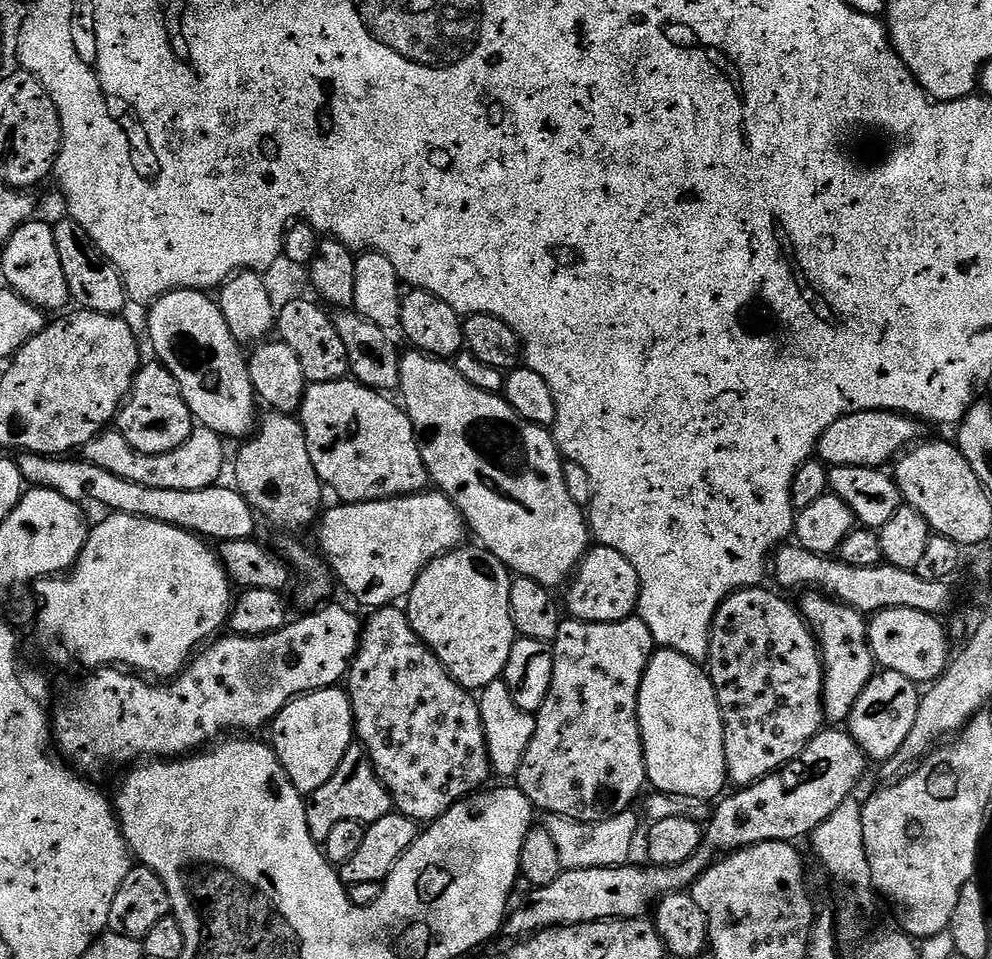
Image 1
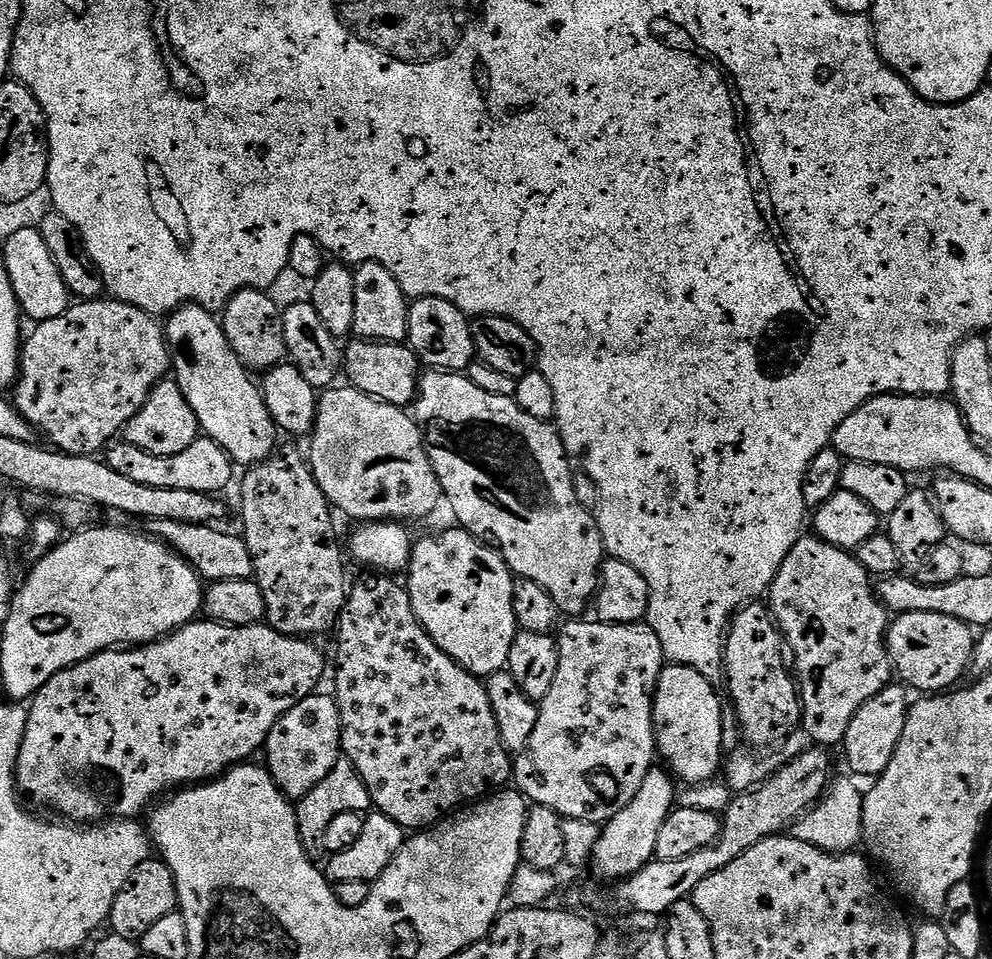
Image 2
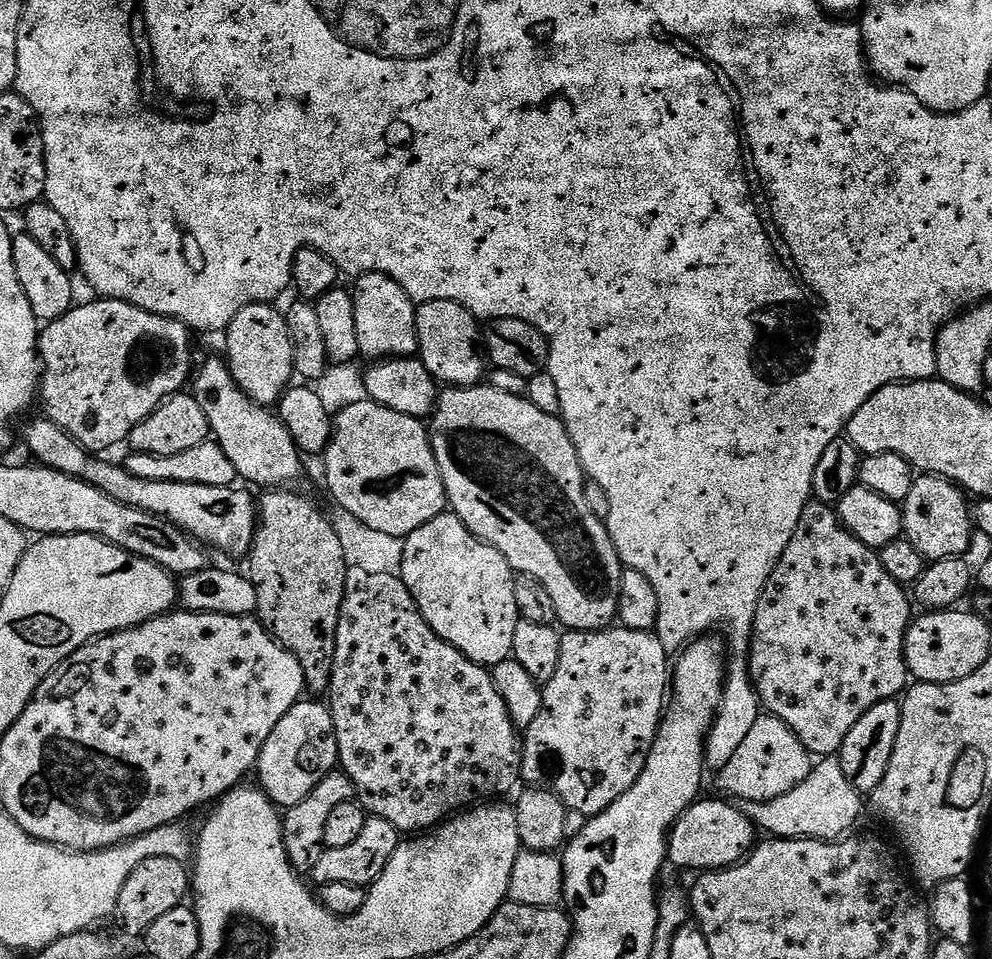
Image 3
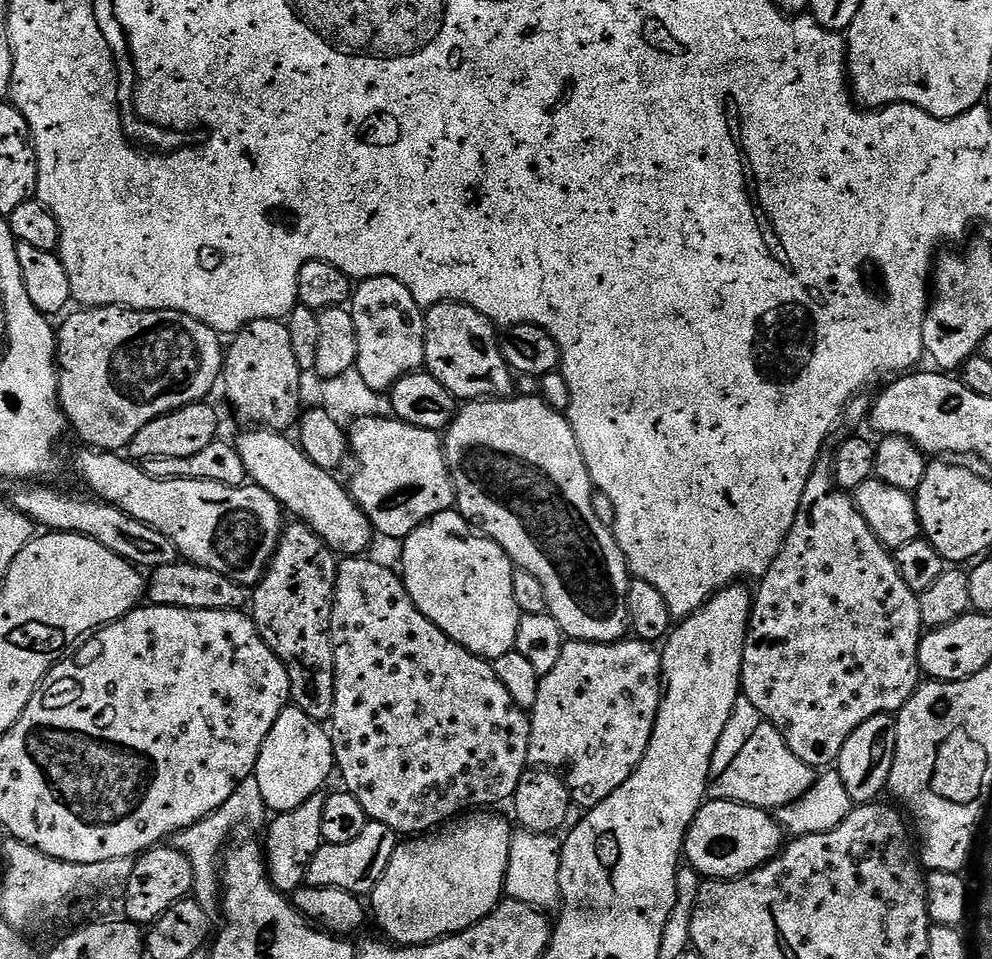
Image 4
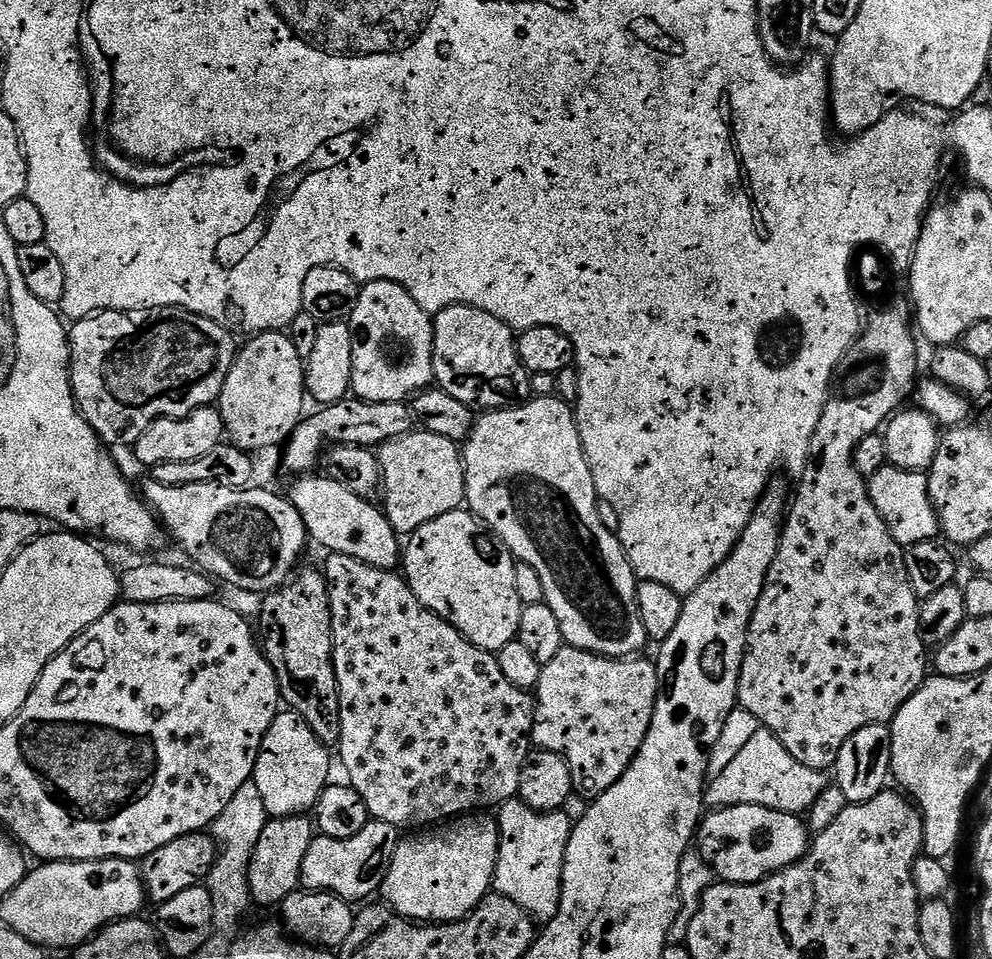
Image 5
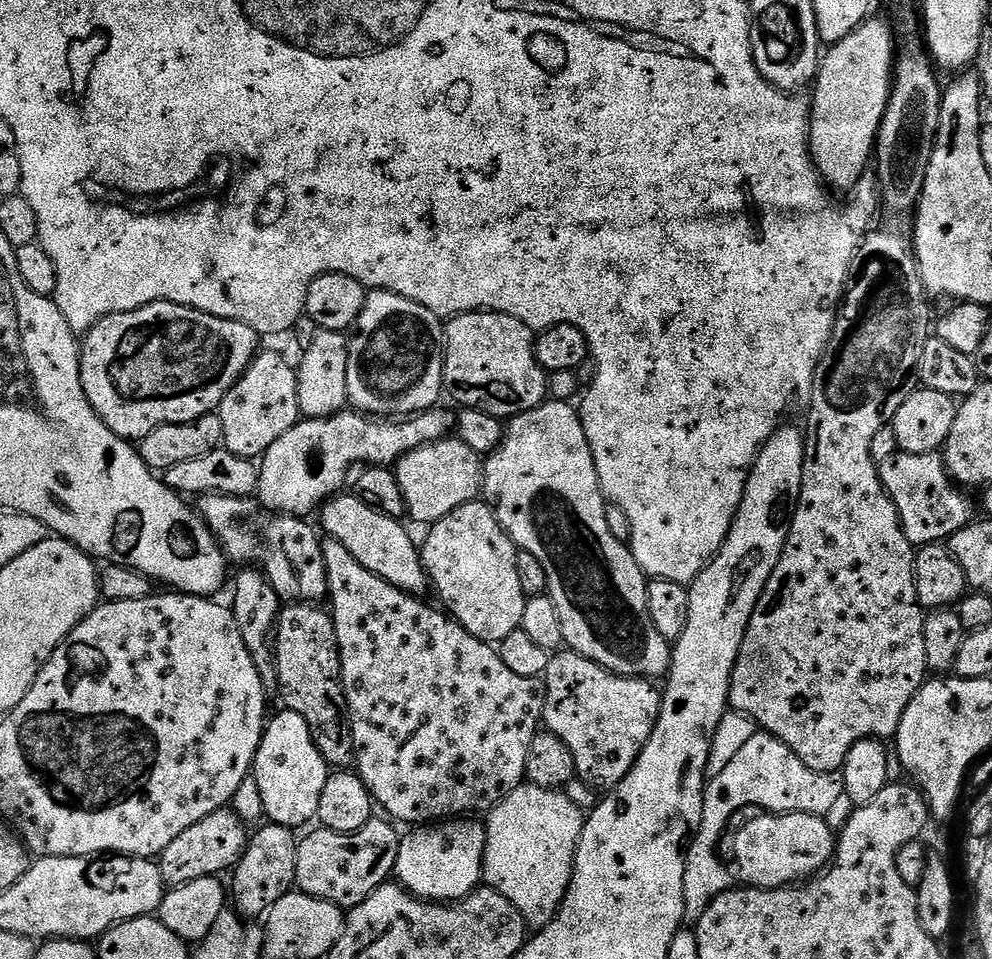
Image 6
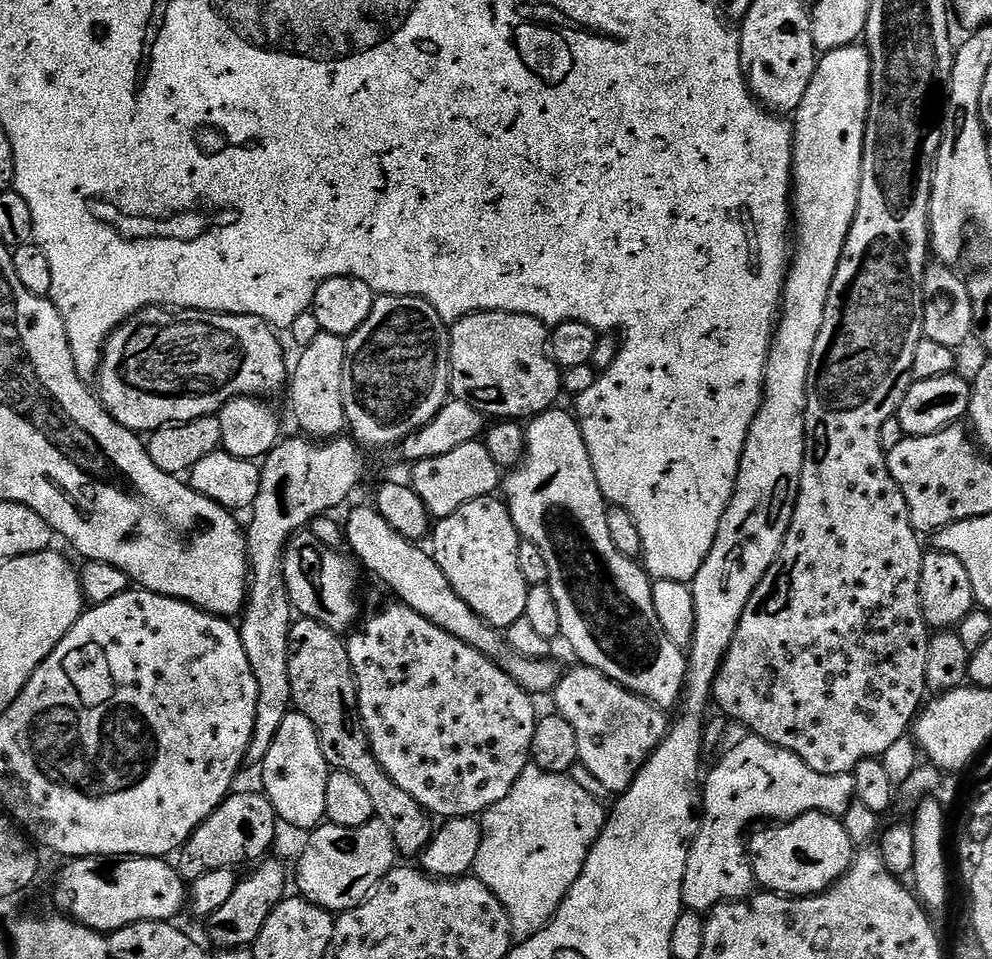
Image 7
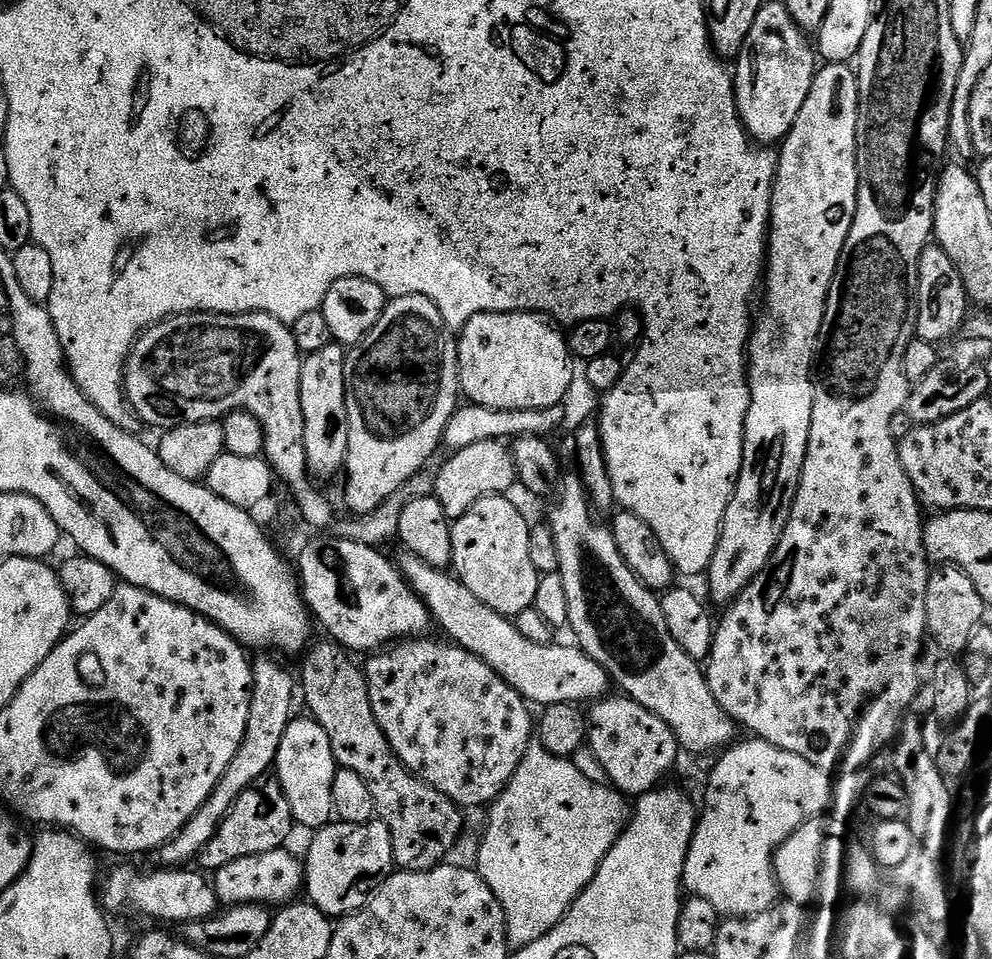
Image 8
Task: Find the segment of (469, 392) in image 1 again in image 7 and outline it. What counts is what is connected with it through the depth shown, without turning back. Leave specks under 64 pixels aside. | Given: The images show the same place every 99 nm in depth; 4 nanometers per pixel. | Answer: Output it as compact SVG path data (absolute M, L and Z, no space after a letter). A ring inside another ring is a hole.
M553 406L541 416L531 417L526 424L524 437L524 461L519 466L511 469L502 480L502 499L508 505L508 513L514 522L514 526L520 531L523 539L534 542L542 555L546 557L546 567L550 569L550 578L547 585L554 594L554 602L558 602L558 618L560 619L560 636L570 647L576 651L576 656L585 668L593 668L602 674L606 674L615 684L628 688L634 694L646 698L651 704L661 710L675 709L681 703L684 695L684 683L688 677L688 658L685 649L678 647L662 630L662 622L658 622L658 614L654 610L654 594L652 593L652 580L643 567L633 557L622 554L614 546L614 538L610 538L610 527L607 522L609 503L604 499L602 490L598 486L598 478L594 474L594 466L590 462L590 454L586 450L586 442L582 438L580 422L571 411L563 412L560 406Z

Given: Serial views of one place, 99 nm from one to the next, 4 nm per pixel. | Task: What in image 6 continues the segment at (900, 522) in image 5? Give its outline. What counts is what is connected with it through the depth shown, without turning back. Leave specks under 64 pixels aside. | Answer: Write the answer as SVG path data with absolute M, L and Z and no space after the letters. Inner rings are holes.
M898 451L894 454L894 458L886 458L886 462L882 462L879 464L880 470L880 481L882 482L882 486L886 490L886 494L889 498L894 502L894 506L898 510L898 518L902 522L902 530L906 534L906 538L911 542L914 546L923 546L926 544L944 544L945 542L951 540L952 535L955 534L958 530L962 530L967 526L967 524L973 523L974 515L972 516L972 504L974 508L974 500L972 500L967 491L961 490L954 483L951 476L948 474L948 467L944 465L944 457L943 455L931 452L930 454L906 454L905 452Z

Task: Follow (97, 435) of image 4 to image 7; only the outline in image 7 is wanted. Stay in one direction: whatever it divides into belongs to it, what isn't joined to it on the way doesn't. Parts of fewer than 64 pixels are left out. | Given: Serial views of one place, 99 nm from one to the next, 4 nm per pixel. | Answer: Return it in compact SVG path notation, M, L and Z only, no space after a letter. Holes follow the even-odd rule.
M143 308L137 315L131 316L125 324L115 328L104 344L104 355L100 357L98 373L98 395L106 411L122 426L137 434L151 434L166 427L167 424L185 424L203 416L214 416L230 400L238 396L268 398L271 392L287 385L290 380L290 364L284 361L284 348L276 336L272 325L257 316L225 316L222 312L193 312L191 310L169 310L167 308Z

